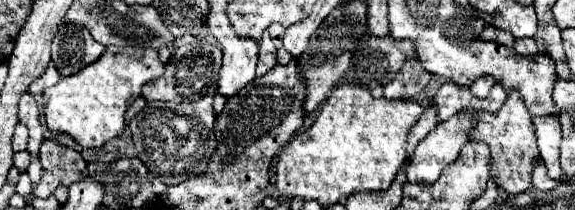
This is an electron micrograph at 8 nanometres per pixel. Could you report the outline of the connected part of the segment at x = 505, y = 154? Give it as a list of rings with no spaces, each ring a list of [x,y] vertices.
[[[510,91],[504,107],[498,113],[476,113],[478,123],[472,131],[472,141],[484,141],[490,145],[492,151],[492,173],[496,175],[496,181],[502,191],[506,193],[524,193],[532,187],[532,169],[536,163],[540,163],[540,151],[536,145],[536,135],[532,127],[530,113],[526,111],[526,105],[522,103],[522,97],[518,91]]]

